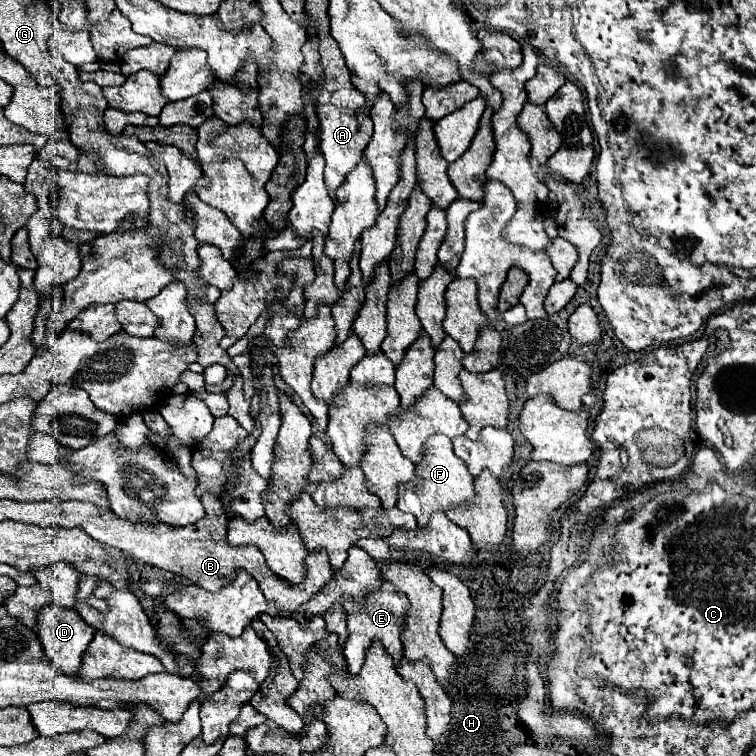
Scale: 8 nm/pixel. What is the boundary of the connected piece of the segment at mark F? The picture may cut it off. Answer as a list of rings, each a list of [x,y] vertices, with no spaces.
[[[435,435],[425,443],[425,459],[415,467],[415,471],[417,471],[417,481],[413,485],[407,483],[405,487],[399,489],[397,507],[403,513],[415,515],[419,527],[429,525],[429,519],[433,513],[437,513],[437,511],[447,513],[447,511],[459,509],[459,507],[471,503],[475,497],[473,477],[469,475],[465,461],[455,457],[453,443],[445,435]]]

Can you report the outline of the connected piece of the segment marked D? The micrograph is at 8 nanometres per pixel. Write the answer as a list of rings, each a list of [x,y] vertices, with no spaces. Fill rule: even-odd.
[[[47,605],[41,615],[39,615],[39,623],[37,623],[37,635],[39,641],[43,643],[45,653],[49,655],[49,659],[67,675],[67,677],[77,677],[79,667],[81,667],[81,659],[83,653],[87,651],[95,631],[93,627],[89,627],[79,615],[77,611],[65,611],[57,605]]]

